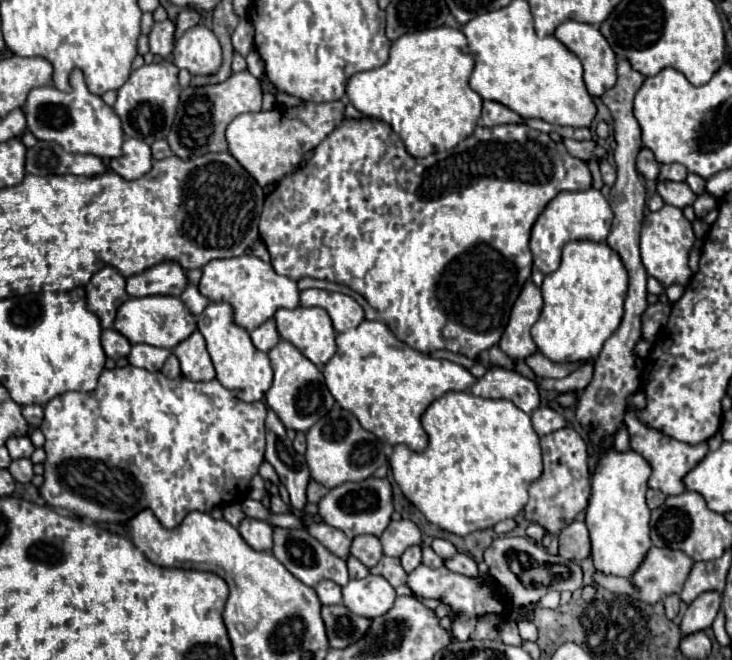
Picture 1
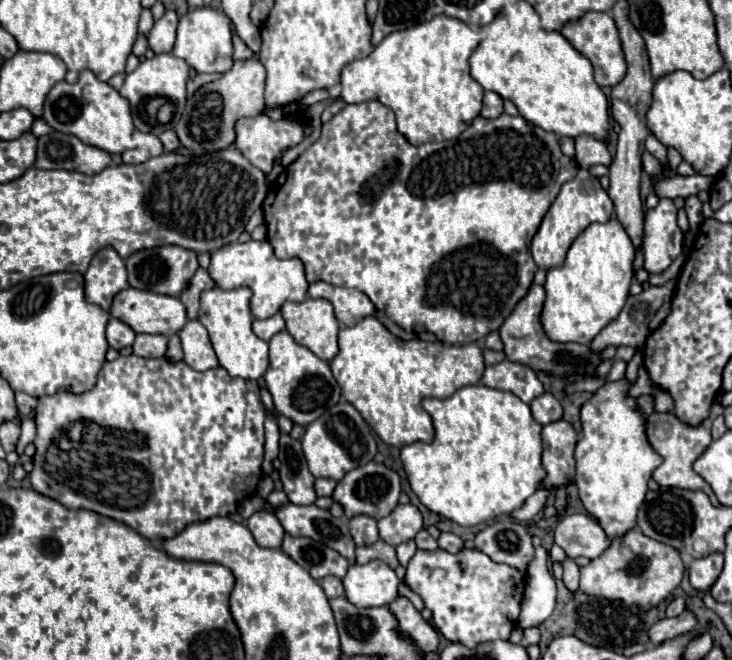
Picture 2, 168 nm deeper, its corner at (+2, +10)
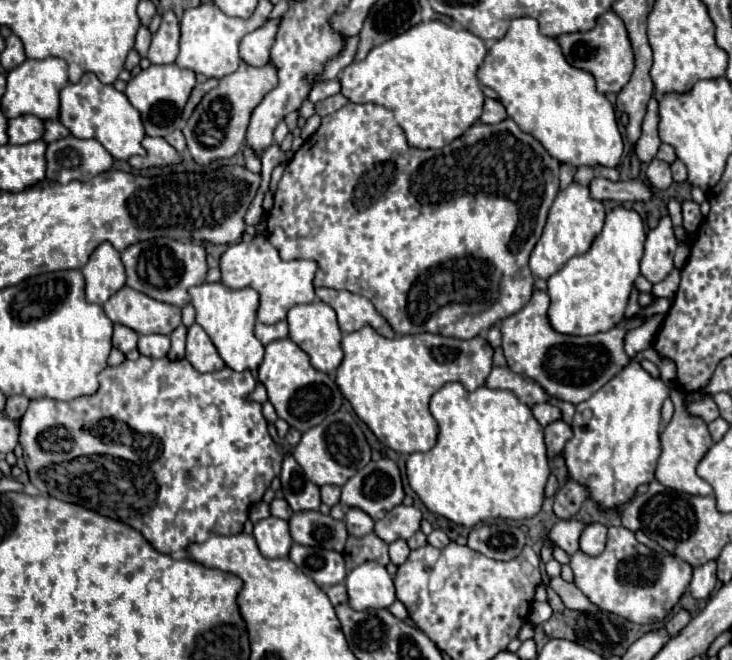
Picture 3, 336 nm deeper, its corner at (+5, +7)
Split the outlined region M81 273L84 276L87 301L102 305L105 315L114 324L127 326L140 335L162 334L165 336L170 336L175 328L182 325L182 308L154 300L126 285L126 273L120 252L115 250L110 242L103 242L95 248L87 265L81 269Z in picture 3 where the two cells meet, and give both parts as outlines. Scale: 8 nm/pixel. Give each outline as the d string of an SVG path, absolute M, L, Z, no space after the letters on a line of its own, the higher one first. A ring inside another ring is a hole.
M103 242L95 248L81 273L84 276L85 297L90 303L105 304L110 296L126 286L120 252L110 242Z
M127 285L110 296L102 308L111 322L127 326L140 335L170 336L182 325L182 308L154 300Z

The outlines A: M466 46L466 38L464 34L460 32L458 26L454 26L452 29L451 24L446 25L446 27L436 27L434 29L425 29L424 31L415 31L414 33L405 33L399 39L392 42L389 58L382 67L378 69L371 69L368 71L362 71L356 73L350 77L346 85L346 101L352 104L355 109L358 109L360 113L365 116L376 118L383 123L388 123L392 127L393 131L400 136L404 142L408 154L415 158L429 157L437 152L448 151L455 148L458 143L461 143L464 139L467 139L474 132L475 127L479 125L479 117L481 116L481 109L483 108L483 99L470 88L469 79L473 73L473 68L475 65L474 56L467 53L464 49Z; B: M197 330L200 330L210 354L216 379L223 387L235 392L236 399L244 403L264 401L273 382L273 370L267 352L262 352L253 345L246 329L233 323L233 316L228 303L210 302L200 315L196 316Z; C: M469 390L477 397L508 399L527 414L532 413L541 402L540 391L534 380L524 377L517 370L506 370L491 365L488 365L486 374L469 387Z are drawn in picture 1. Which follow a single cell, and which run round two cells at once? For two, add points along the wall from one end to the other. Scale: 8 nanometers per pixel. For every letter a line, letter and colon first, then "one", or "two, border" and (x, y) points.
A: one
B: one
C: one

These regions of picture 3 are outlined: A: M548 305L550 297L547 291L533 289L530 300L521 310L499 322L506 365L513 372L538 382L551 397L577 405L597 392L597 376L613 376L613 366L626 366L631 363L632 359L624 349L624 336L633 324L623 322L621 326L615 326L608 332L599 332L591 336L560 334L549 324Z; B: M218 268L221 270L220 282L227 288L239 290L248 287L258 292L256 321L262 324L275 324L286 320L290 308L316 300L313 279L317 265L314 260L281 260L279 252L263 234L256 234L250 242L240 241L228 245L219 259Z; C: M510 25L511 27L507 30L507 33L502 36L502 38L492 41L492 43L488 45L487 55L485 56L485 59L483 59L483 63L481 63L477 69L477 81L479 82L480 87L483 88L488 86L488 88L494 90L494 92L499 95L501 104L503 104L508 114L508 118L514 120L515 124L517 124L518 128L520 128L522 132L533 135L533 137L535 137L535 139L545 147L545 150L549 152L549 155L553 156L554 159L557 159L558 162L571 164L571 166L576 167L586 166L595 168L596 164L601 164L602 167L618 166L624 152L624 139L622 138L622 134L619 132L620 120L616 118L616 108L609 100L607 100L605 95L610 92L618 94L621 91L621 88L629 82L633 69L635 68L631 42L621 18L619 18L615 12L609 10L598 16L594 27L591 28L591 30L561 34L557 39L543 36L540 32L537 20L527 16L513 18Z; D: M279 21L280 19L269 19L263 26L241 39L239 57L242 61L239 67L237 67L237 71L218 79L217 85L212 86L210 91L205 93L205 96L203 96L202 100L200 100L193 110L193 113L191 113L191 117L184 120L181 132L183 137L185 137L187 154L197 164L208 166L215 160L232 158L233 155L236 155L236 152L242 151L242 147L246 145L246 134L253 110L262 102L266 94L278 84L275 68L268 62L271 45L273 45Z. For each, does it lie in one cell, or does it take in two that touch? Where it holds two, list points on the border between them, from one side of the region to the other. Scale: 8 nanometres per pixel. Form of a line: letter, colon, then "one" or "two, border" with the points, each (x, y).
A: one
B: one
C: two, border (557, 39), (564, 57), (573, 66), (588, 71), (596, 89), (604, 95)
D: two, border (242, 61), (256, 66), (268, 63)

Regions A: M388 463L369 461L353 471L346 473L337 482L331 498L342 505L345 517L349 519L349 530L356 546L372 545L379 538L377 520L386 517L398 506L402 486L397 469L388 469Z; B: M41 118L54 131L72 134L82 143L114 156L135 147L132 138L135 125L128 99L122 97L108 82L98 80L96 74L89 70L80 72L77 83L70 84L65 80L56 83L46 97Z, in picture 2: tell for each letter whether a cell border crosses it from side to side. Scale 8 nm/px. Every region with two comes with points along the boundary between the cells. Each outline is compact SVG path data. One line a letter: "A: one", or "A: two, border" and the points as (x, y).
A: two, border (349, 520), (358, 514), (368, 514), (376, 520)
B: one

